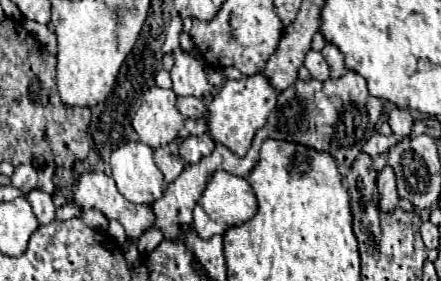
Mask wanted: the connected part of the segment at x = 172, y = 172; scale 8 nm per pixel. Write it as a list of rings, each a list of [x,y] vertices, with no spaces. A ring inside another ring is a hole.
[[[179,136],[177,140],[173,140],[171,144],[155,150],[155,162],[157,162],[157,166],[161,168],[167,184],[173,182],[173,180],[181,174],[181,170],[183,170],[183,164],[179,162],[179,156],[177,156],[179,140],[181,140],[181,136]]]

